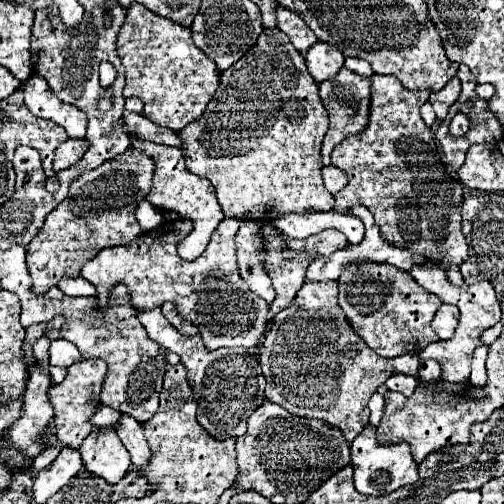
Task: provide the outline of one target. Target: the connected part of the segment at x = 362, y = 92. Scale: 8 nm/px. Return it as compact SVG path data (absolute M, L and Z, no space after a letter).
M342 68L332 80L326 80L320 84L320 98L324 108L328 110L330 128L326 132L326 138L322 142L322 164L330 164L332 150L348 136L360 136L368 124L370 116L370 96L372 96L372 78L362 78L356 72L350 72Z

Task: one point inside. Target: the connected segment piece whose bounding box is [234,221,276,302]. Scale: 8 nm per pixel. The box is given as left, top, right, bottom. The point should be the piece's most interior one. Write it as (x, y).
(249, 252)

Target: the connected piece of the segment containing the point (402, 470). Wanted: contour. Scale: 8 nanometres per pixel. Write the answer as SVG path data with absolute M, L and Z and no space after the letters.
M366 426L352 442L352 468L354 468L354 486L358 492L368 496L382 496L390 494L400 486L414 484L418 480L418 464L412 460L412 452L408 442L400 444L380 444L376 440L376 428Z

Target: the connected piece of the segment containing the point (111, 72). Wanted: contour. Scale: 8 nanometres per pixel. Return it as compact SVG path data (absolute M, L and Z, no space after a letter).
M108 62L100 64L100 84L110 86L114 80L116 80L116 68L112 64L108 64Z

